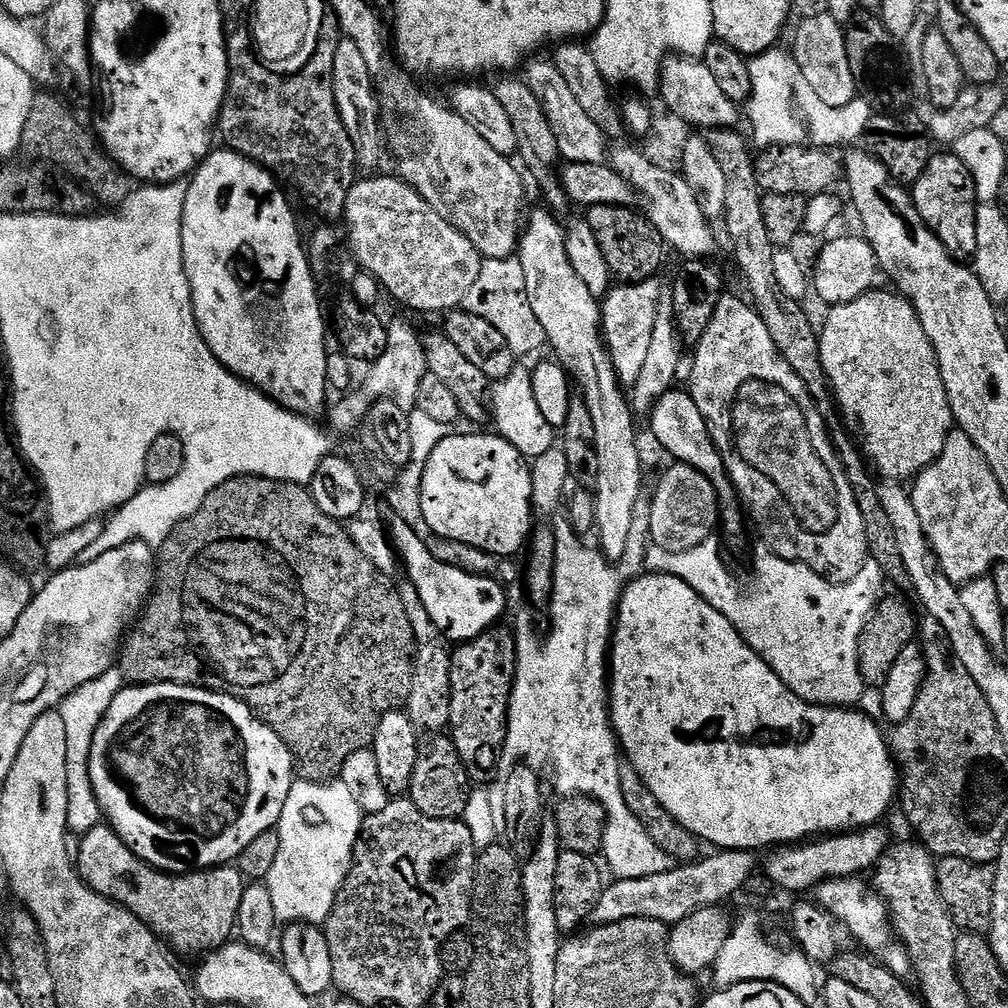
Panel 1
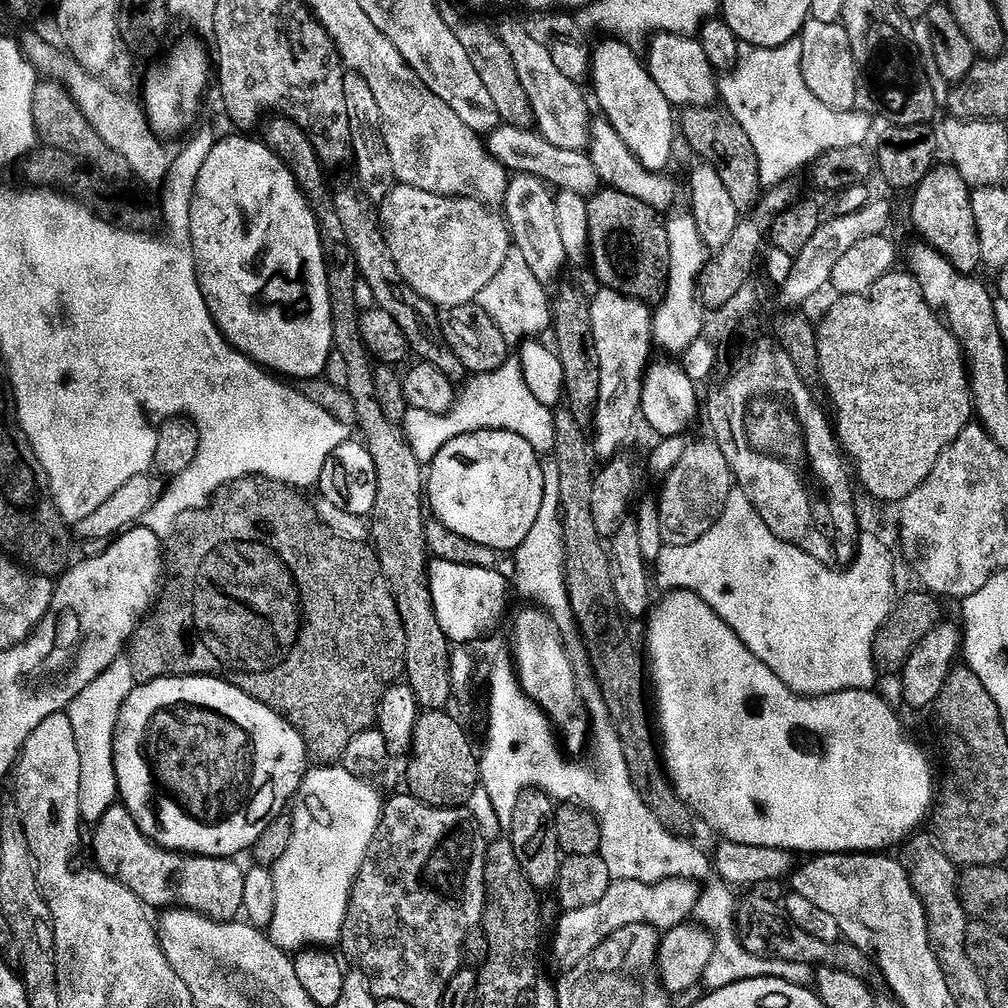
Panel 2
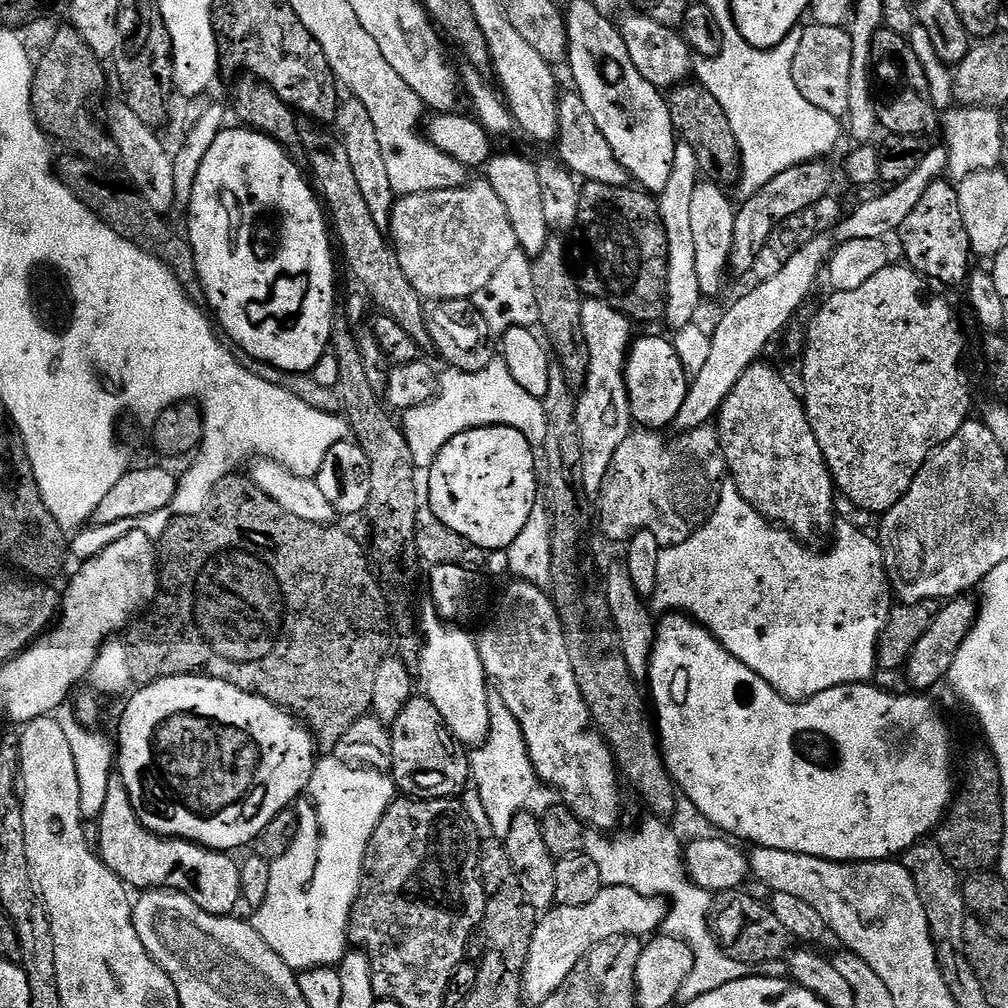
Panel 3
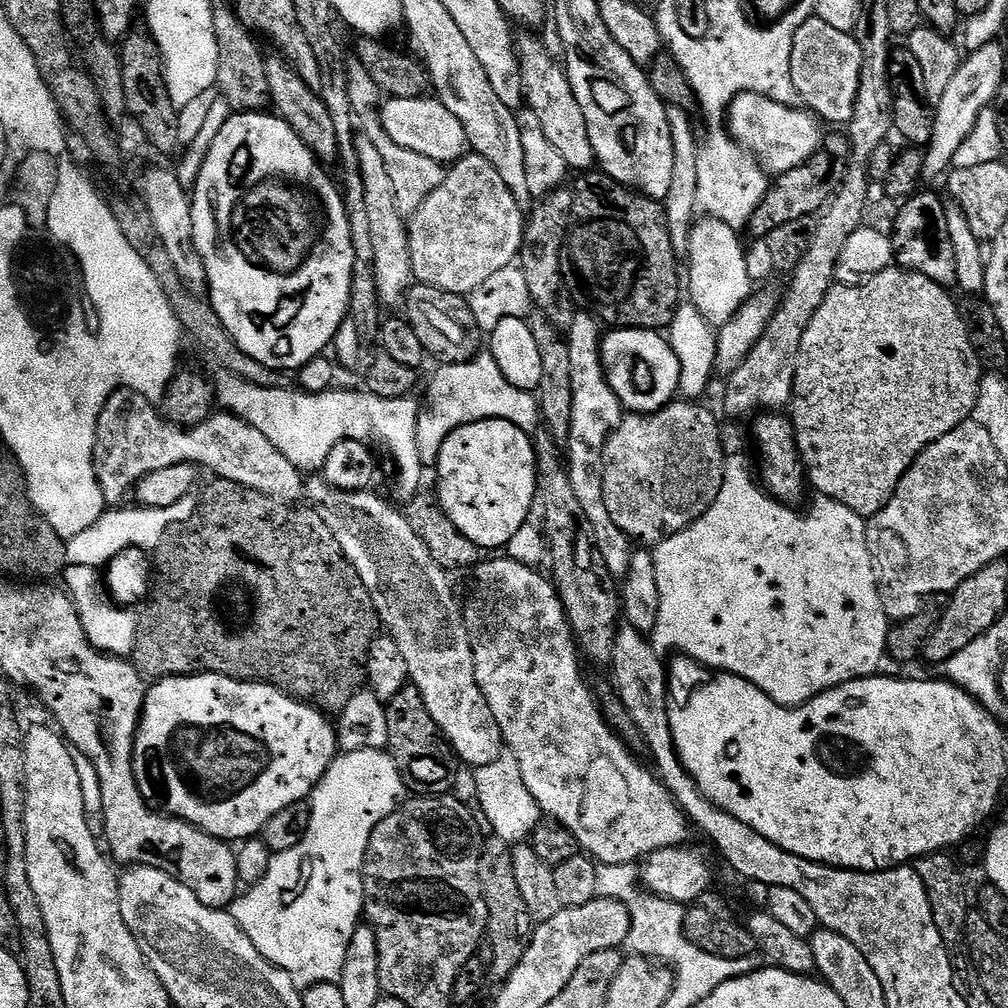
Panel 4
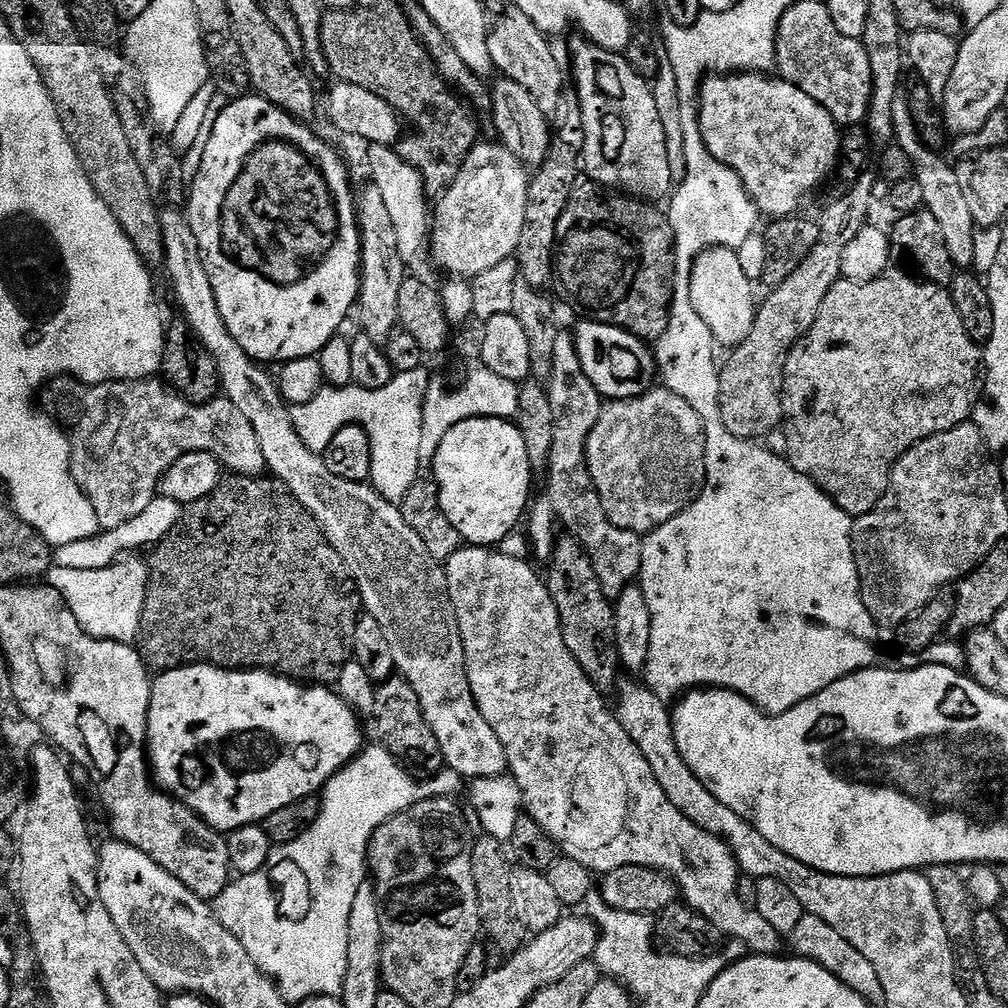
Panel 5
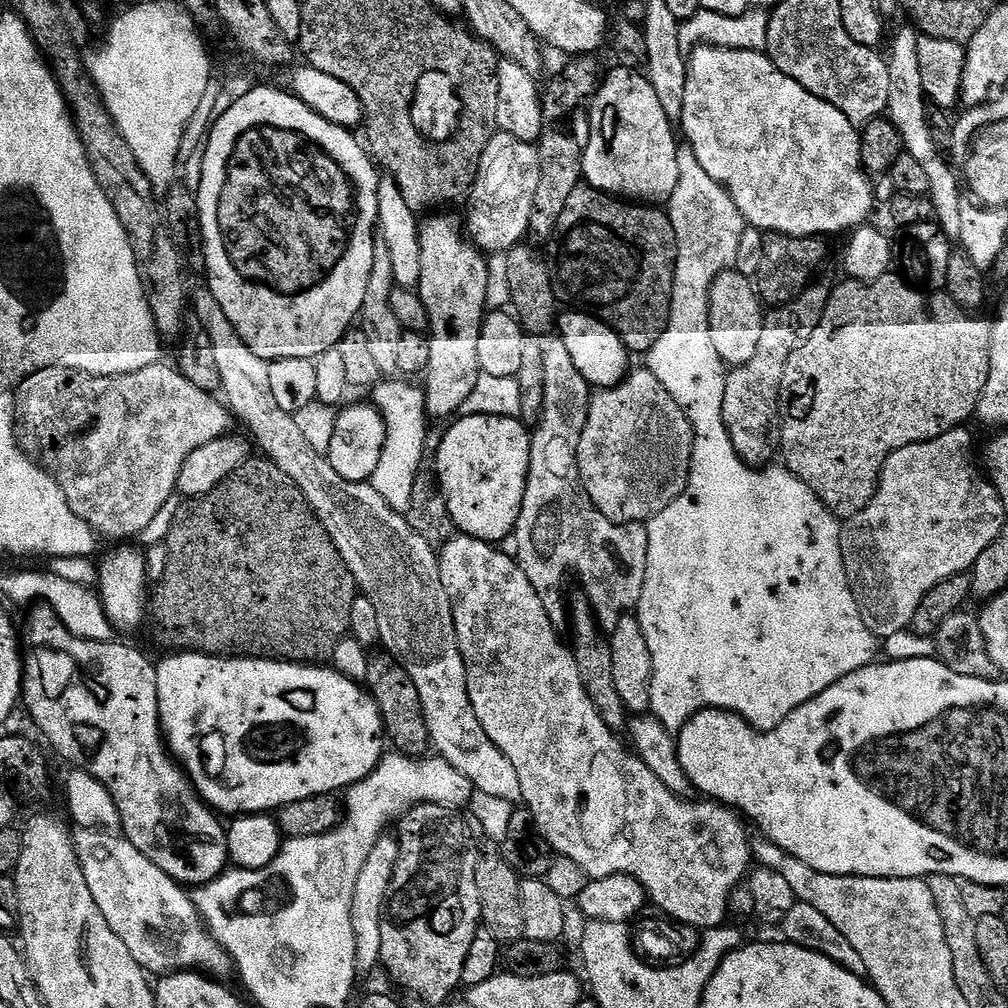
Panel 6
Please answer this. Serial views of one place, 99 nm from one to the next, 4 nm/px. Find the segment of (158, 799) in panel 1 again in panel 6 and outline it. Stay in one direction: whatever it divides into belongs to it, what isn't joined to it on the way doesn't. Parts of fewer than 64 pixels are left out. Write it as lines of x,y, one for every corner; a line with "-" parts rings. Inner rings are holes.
182,656
156,664
156,689
160,703
160,726
167,747
186,769
205,804
225,817
228,815
228,818
239,818
249,814
272,814
290,802
302,802
302,798
334,794
340,789
346,790
368,776
386,752
383,720
371,693
357,681
324,664
290,664
287,660
245,660
243,663
231,663
223,661
221,657
207,660
197,656

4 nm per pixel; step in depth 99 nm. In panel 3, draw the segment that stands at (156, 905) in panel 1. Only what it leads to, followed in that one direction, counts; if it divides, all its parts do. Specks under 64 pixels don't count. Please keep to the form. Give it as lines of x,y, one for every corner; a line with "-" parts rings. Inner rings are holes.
113,778
110,782
110,786
106,790
106,806
102,806
102,814
98,818
98,825
100,824
100,848
98,844
98,855
100,861
102,861
112,873
117,876
129,889
132,890
171,890
174,892
180,892
183,896
188,896
192,901
199,906
202,910
206,910
212,916
226,916
235,913
237,910
236,903
241,903
242,897
240,894
240,864
237,861
232,861
231,855
216,852
212,848
204,848
200,844
192,844
189,840
177,840
171,836
159,836
154,834
146,826
142,826
142,822
138,818
138,814
132,809
132,803
128,797
128,791
126,786
119,780
119,778

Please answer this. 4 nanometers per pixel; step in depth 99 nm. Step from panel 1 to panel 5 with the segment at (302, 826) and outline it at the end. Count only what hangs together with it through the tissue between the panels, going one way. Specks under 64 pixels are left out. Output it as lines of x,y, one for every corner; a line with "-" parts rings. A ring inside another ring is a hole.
383,746
375,747
365,747
355,759
329,778
322,789
318,818
302,838
273,847
262,870
233,879
214,902
214,911
222,926
226,926
226,930
246,946
246,954
250,954
258,970
275,981
289,1002
318,995
339,997
344,991
350,906
354,906
359,887
366,882
368,844
374,830
420,800
452,798
457,795
455,792
460,784
462,788
462,777
451,770
441,770
431,779
421,779
424,781
416,785
417,777
405,765
395,760

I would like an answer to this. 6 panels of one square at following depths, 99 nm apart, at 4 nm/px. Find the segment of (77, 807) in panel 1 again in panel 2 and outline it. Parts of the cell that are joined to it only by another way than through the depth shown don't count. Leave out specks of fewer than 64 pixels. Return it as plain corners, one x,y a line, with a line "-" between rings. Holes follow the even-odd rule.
127,659
115,660
110,667
98,674
78,698
68,705
66,711
70,726
74,732
74,742
78,752
80,767
80,789
78,806
80,819
85,825
94,826
118,800
116,775
112,762
112,735
116,731
116,719
120,716
120,707
126,702
134,687
132,671

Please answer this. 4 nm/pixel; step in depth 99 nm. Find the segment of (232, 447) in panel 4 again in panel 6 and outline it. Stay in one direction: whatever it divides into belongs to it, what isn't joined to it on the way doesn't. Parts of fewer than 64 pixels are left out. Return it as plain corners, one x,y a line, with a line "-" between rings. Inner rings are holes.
165,361
156,362
138,372
126,375
92,376
90,373
80,372
77,369
50,368
38,370
26,377
14,392
14,427
16,430
16,443
27,456
38,458
39,463
54,477
56,483
64,491
68,505
75,510
85,522
90,525
97,537
114,538
116,542
130,540
139,532
150,527
156,515
167,506
168,500
175,495
178,474
181,473
182,462
186,460
199,447
207,442
220,440
231,431
234,418
227,405
224,405
213,393
206,392
195,383
190,382
177,367

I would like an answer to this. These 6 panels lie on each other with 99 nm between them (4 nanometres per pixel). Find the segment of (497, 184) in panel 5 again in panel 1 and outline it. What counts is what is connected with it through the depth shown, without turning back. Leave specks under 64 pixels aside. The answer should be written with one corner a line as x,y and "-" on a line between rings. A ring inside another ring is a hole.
372,174
357,179
356,185
348,191
344,207
343,223
348,224
348,244
352,247
352,256
365,268
367,275
375,280
400,304
413,308
416,312
441,312
461,307
470,294
470,286
478,279
482,257
480,251
438,210
434,210
416,193
411,184
392,176

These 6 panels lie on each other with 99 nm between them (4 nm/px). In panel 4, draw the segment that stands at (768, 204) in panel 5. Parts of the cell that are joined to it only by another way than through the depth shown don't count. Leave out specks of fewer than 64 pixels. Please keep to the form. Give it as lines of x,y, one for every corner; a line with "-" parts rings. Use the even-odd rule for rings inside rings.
743,92
732,100
726,113
726,132
745,152
756,157
765,173
773,177
802,166
822,143
821,121
800,106
779,104
753,92

